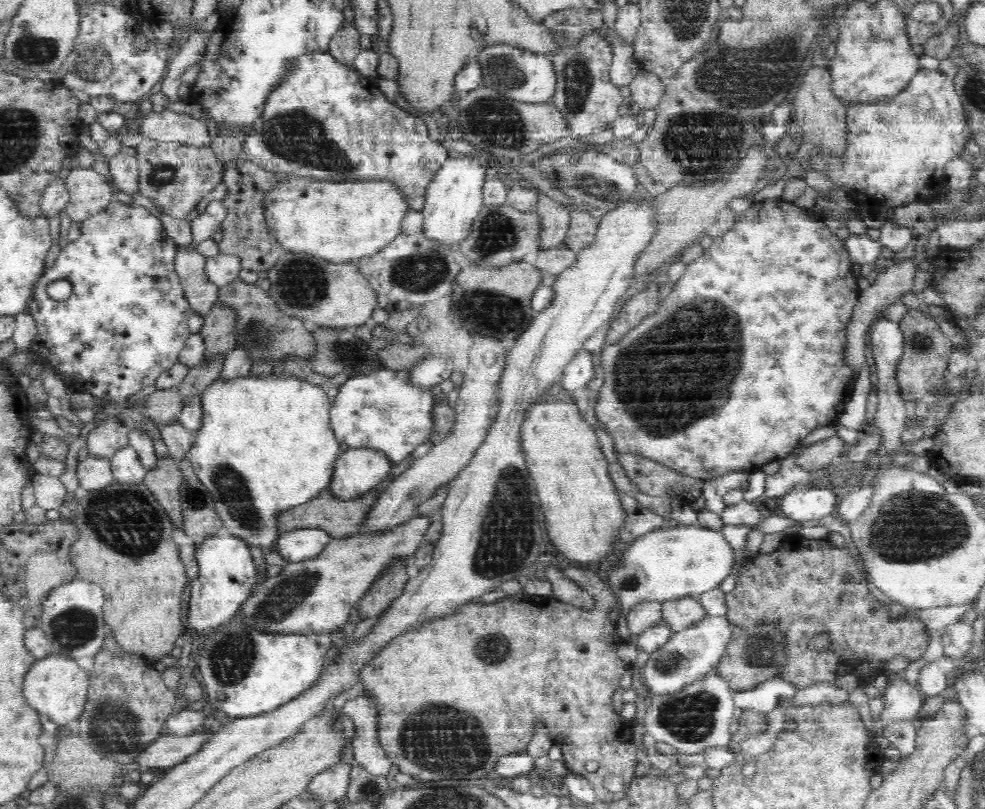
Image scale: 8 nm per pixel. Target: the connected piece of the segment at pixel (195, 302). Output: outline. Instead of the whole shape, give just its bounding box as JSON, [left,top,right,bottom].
[175,243,219,316]

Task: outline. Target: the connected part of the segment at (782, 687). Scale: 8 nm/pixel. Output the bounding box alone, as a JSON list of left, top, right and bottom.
[732,677,797,712]

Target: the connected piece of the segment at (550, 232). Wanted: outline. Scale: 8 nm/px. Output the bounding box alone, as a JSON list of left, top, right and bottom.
[534,192,570,250]

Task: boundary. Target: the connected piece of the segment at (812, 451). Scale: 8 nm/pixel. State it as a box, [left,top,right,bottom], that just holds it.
[796,435,846,473]

